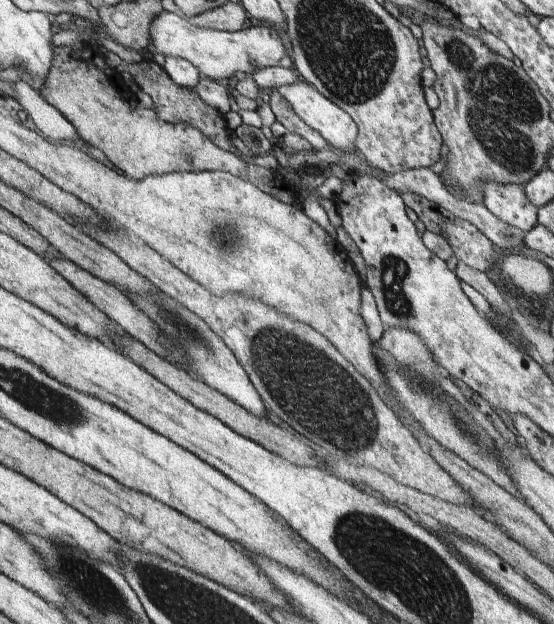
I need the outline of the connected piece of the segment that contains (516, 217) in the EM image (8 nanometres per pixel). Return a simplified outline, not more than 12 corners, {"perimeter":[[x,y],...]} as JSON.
{"perimeter":[[484,182],[484,206],[527,233],[538,207],[523,184]]}

